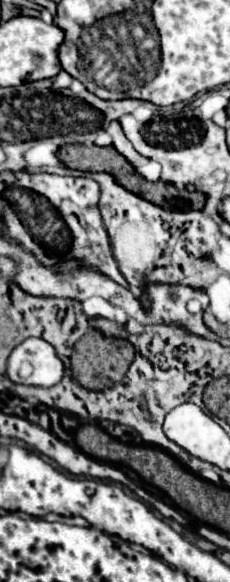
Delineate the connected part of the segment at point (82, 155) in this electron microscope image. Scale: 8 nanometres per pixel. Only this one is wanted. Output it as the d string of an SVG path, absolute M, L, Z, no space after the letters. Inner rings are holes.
M64 145L58 153L60 161L78 171L106 171L118 179L128 191L142 195L144 199L162 199L162 193L168 193L168 185L162 181L150 183L128 163L124 155L120 155L114 147L98 147L98 145Z

